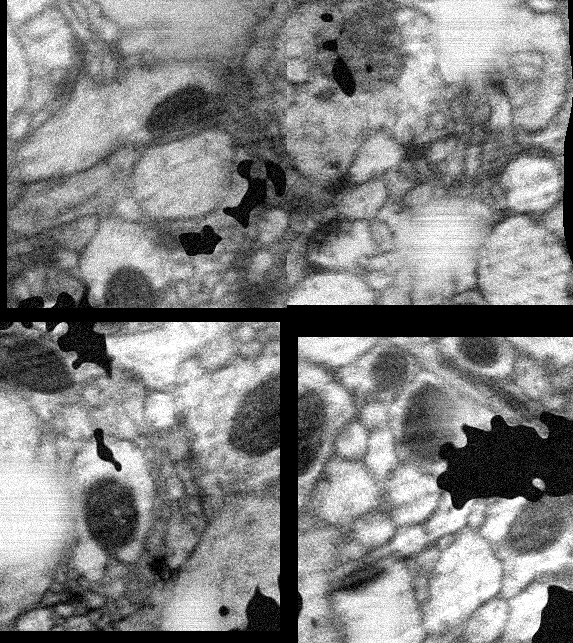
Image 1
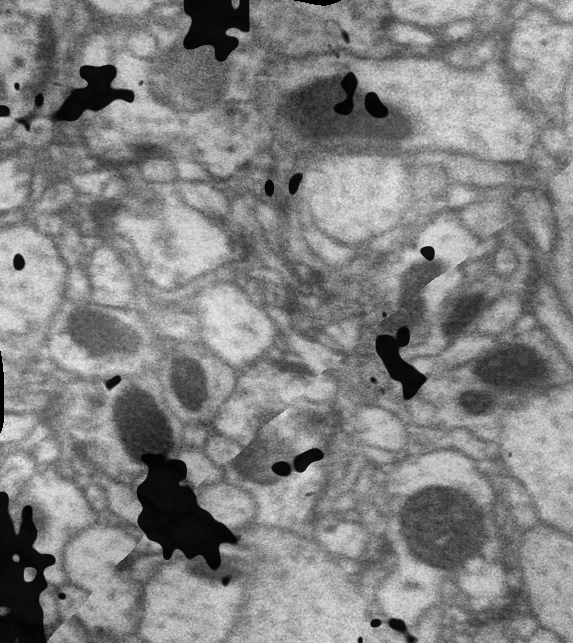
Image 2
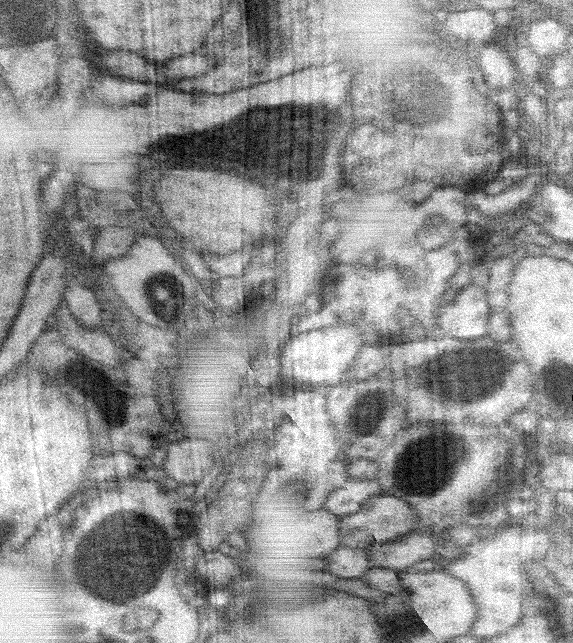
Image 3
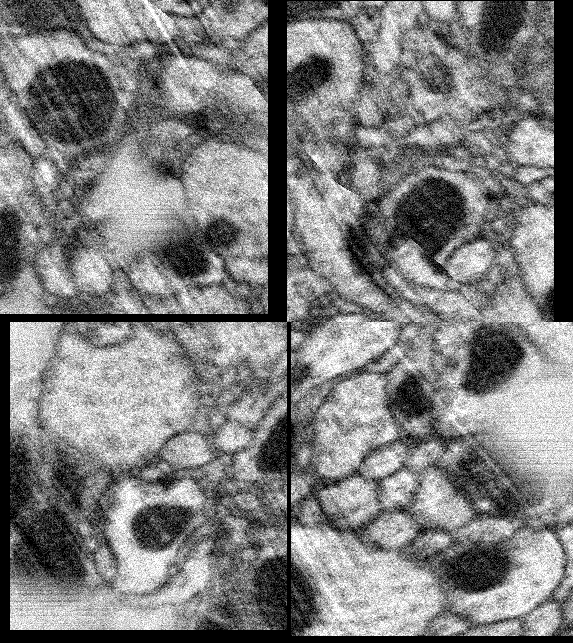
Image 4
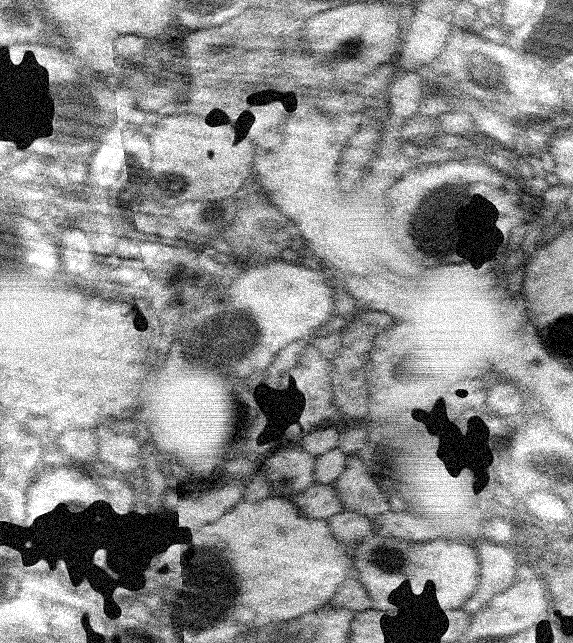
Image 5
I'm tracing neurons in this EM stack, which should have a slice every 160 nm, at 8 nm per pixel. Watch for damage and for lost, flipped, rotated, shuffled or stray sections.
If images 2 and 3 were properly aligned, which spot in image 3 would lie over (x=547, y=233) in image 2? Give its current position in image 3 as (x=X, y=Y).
(x=40, y=224)

